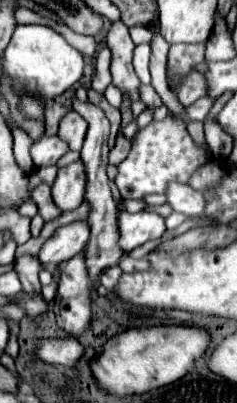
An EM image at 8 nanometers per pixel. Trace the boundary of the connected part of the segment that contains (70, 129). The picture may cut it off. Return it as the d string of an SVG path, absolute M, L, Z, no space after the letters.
M76 111L66 113L66 115L62 117L62 121L60 121L58 137L60 137L62 141L66 141L72 151L80 151L80 149L82 149L84 135L86 135L86 121L84 121Z

